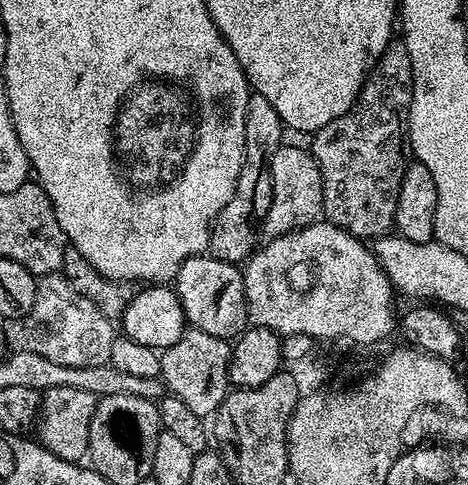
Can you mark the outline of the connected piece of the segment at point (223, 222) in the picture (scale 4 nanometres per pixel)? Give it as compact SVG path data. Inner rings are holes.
M252 93L249 96L246 119L244 120L244 162L242 163L242 171L238 175L238 183L230 203L226 203L226 207L222 207L222 211L218 211L218 215L212 221L212 228L208 231L207 252L214 259L244 263L247 262L257 248L256 233L258 237L258 230L261 228L266 211L270 211L270 203L272 202L272 180L268 174L268 162L271 161L274 154L276 154L276 150L281 146L280 140L282 139L284 126L285 124L280 120L278 111L274 111L274 107L270 107L270 103L266 103L266 99L262 99L262 95Z

